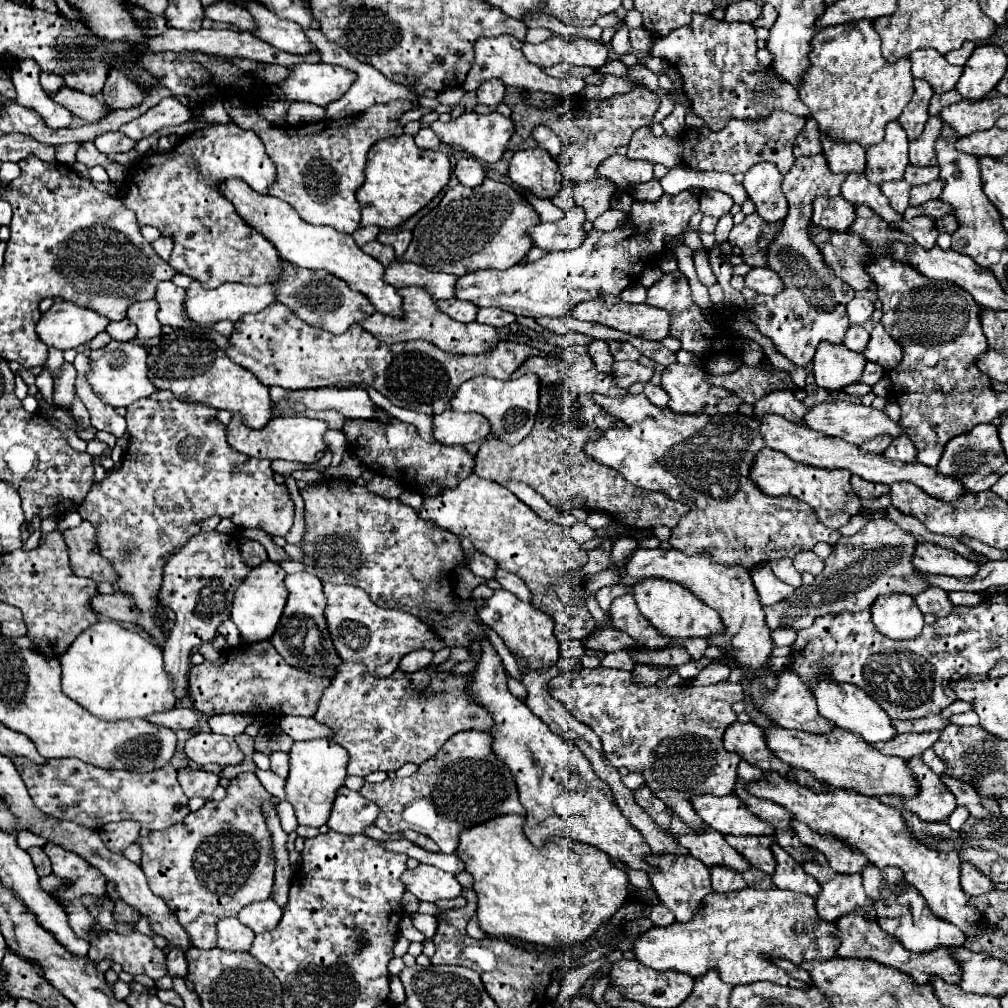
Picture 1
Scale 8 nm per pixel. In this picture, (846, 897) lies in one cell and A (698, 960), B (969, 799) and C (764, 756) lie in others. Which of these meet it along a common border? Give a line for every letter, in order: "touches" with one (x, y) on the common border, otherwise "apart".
A: touches (819, 915)
B: apart
C: apart

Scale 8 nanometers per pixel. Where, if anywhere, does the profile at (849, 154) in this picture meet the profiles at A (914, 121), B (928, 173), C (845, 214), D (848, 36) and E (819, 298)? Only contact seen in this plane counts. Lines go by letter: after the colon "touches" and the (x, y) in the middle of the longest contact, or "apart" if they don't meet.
A: apart
B: apart
C: apart
D: touches (843, 142)
E: touches (829, 166)

